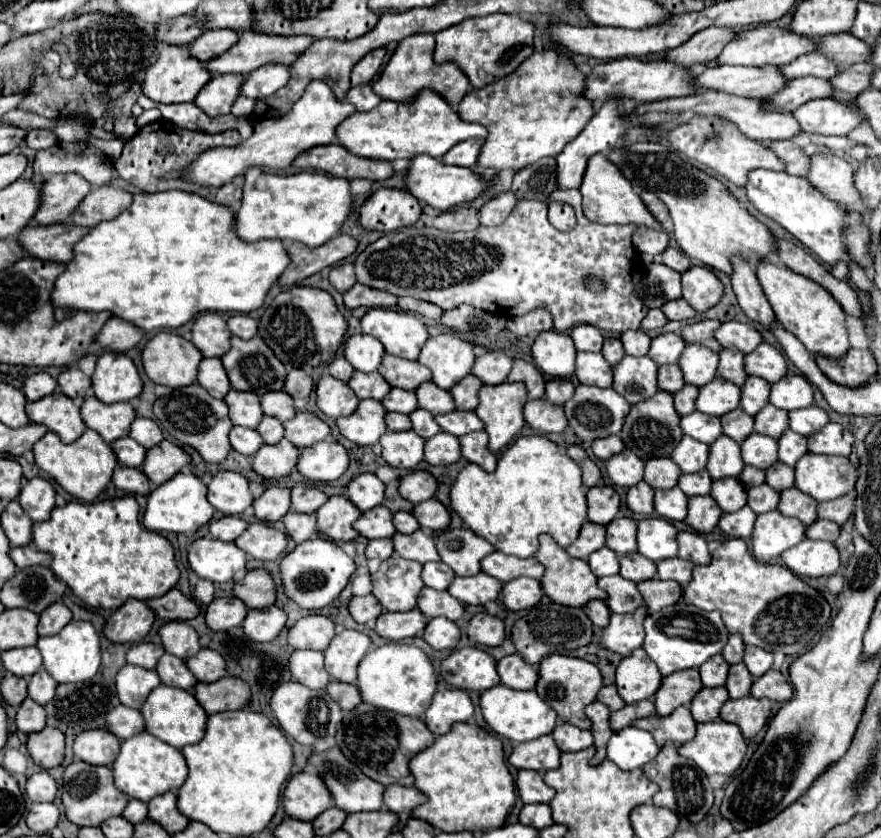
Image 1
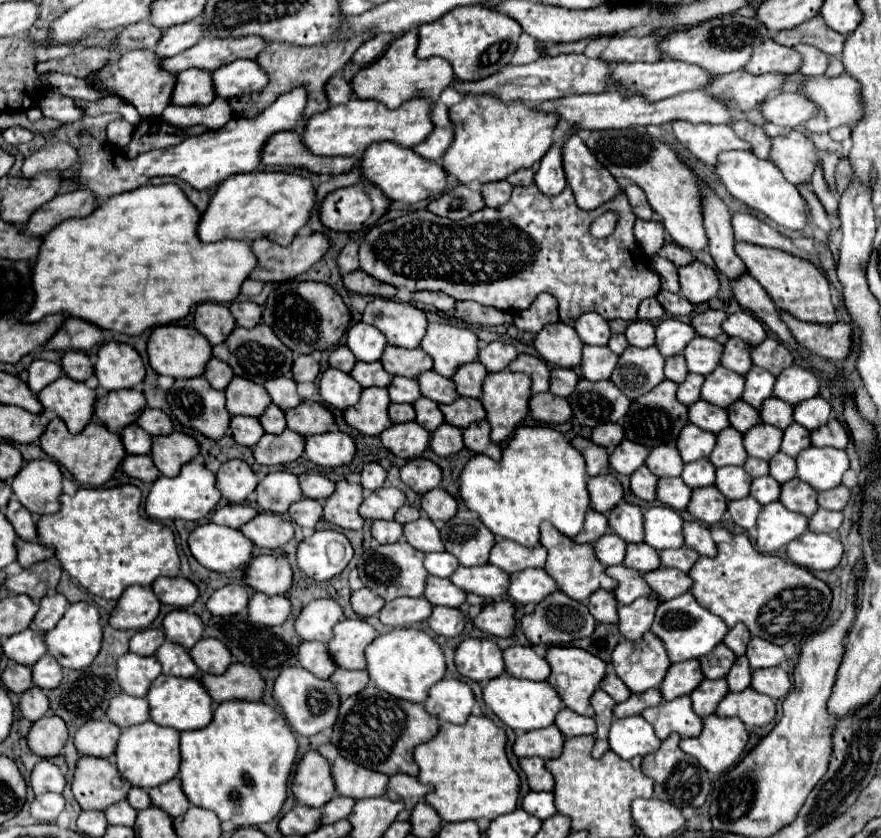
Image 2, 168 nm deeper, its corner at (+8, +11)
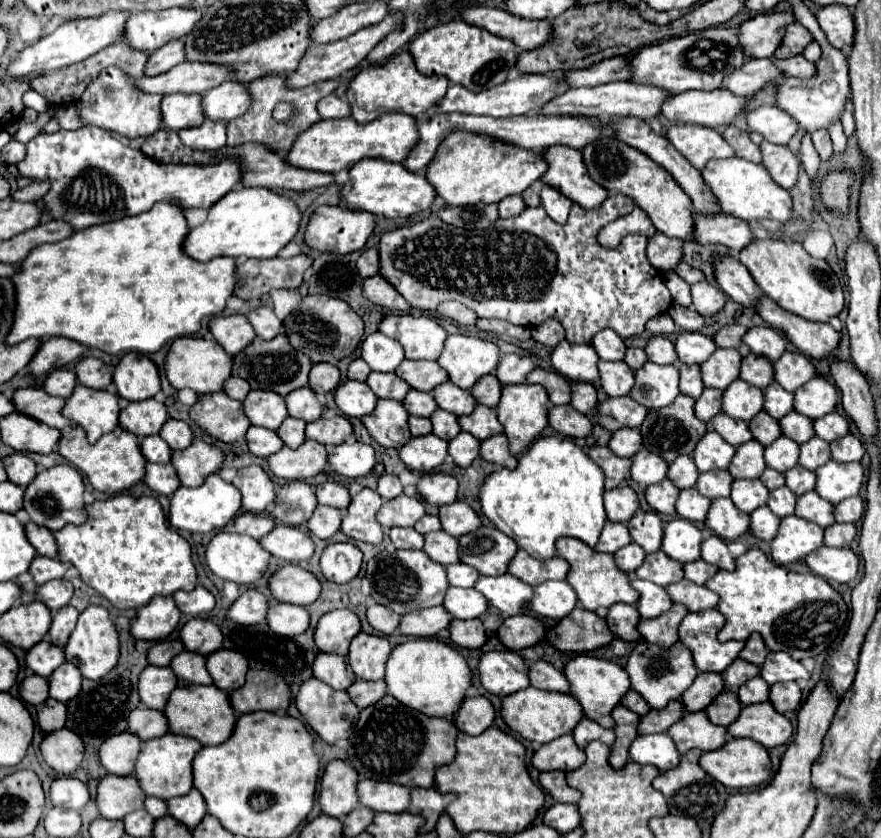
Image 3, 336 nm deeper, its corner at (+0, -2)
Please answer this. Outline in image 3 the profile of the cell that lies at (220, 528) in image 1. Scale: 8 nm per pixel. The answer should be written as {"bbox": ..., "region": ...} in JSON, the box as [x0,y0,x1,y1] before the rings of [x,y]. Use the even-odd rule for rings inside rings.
{"bbox":[234,513,274,539],"region":[[[242,513],[234,519],[234,531],[260,539],[266,533],[270,533],[274,529],[274,521],[264,517],[264,515],[254,515],[254,513]]]}

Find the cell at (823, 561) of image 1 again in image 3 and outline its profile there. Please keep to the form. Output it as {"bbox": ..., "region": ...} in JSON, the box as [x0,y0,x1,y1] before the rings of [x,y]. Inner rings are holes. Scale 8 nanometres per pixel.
{"bbox":[806,545,858,583],"region":[[[822,545],[816,549],[816,553],[810,553],[806,557],[806,565],[812,573],[838,583],[848,583],[858,573],[858,557],[848,547],[826,547]]]}

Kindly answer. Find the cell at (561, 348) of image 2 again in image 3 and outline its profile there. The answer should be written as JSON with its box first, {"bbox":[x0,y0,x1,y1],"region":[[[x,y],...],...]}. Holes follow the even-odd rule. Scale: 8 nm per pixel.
{"bbox":[552,339,598,383],"region":[[[566,339],[560,341],[560,345],[552,351],[552,367],[566,375],[570,381],[586,381],[596,383],[598,381],[598,355],[592,349],[590,343],[568,343]]]}

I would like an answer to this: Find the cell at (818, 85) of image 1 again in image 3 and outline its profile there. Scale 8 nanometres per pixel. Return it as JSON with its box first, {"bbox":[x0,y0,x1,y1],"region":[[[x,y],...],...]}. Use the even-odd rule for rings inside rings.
{"bbox":[662,89,750,127],"region":[[[726,89],[714,91],[684,91],[676,97],[668,97],[662,115],[678,123],[696,123],[704,127],[726,127],[730,125],[750,99],[736,97]]]}

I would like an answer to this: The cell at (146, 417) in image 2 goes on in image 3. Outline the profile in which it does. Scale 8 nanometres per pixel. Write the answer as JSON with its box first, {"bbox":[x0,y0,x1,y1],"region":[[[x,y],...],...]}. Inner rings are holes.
{"bbox":[158,419,194,451],"region":[[[168,419],[162,425],[162,429],[160,429],[158,435],[168,443],[168,447],[172,451],[178,451],[178,449],[188,447],[192,443],[192,439],[194,439],[190,427],[184,421],[176,421],[176,419]]]}

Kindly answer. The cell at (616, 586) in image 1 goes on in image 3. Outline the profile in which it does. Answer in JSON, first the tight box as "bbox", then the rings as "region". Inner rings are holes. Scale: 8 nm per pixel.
{"bbox":[630,579,672,619],"region":[[[634,579],[634,581],[630,581],[630,585],[640,593],[636,609],[642,619],[658,617],[672,607],[672,601],[664,587],[656,585],[652,581],[642,581],[642,579]]]}

